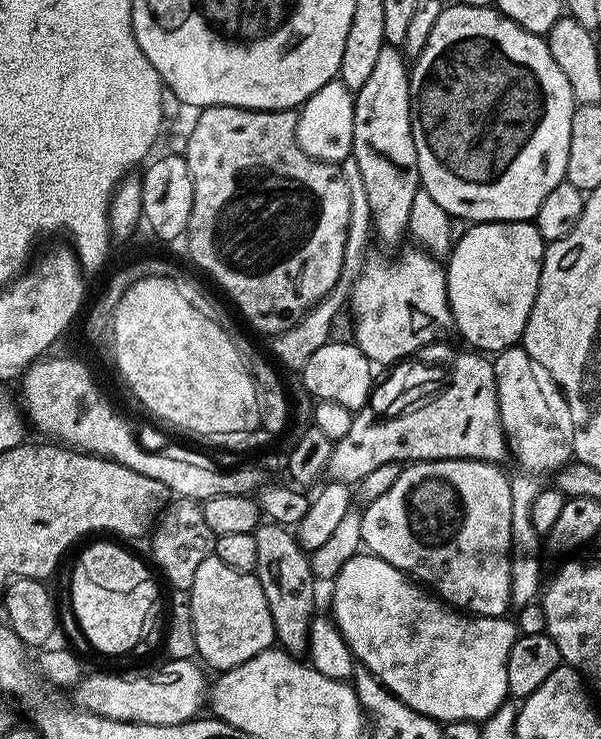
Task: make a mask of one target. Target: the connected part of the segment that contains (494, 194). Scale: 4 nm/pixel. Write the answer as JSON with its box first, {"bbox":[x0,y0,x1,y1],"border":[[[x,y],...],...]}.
{"bbox":[410,2,578,222],"border":[[[459,2],[445,7],[442,14],[438,14],[438,22],[434,22],[434,30],[430,30],[430,38],[426,42],[426,46],[422,50],[422,54],[415,57],[414,63],[410,68],[410,98],[412,99],[412,129],[414,130],[414,146],[418,150],[418,170],[420,171],[420,182],[422,188],[429,192],[434,198],[434,202],[442,206],[442,209],[448,212],[452,218],[461,216],[467,222],[491,222],[493,220],[526,220],[535,221],[538,214],[538,206],[542,206],[542,201],[546,199],[546,194],[550,194],[550,190],[554,190],[554,186],[565,183],[568,174],[568,159],[570,158],[570,126],[572,119],[578,107],[576,100],[572,97],[570,90],[570,82],[566,82],[566,74],[562,74],[562,70],[558,67],[558,62],[554,62],[554,54],[550,54],[548,42],[545,37],[536,36],[530,30],[526,30],[522,26],[518,26],[518,22],[514,22],[509,16],[504,16],[495,7],[479,8],[478,6],[462,6]]]}

